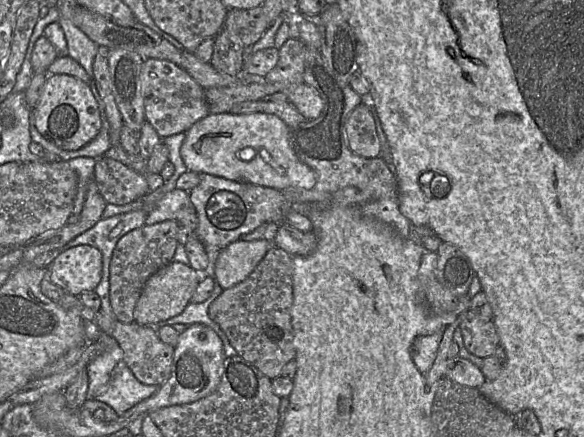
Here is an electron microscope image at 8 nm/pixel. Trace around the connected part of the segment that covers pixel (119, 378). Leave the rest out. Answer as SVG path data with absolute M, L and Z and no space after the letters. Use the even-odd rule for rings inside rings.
M119 344L112 346L98 356L86 368L89 385L86 400L97 400L108 404L117 414L123 414L136 404L154 395L160 386L141 383L124 361L124 353Z

